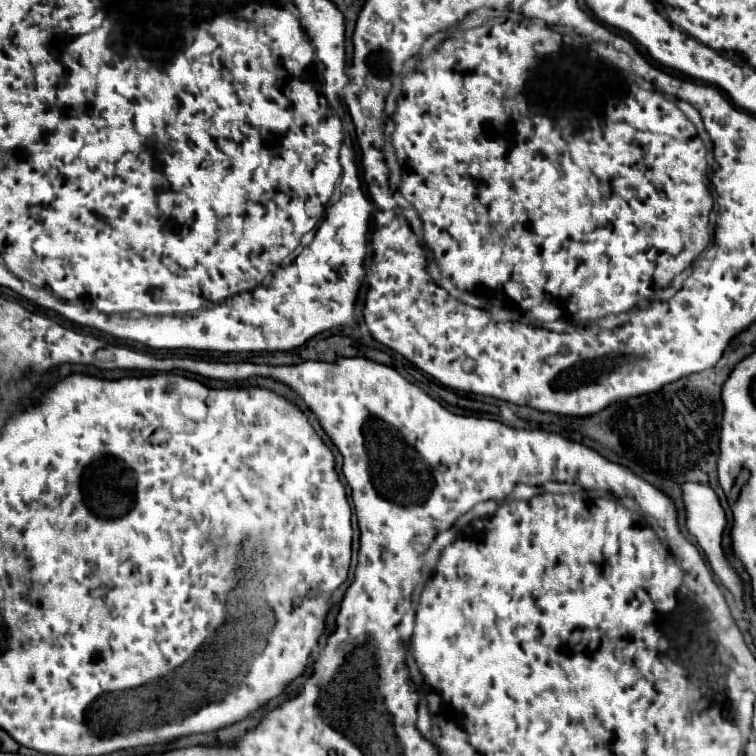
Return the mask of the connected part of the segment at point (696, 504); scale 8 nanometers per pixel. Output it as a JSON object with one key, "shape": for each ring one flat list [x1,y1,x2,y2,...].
{"shape":[[682,483,680,489,682,489,684,509,686,509,686,529,688,529,688,533,696,537,698,545,702,547,702,551,704,551,710,567,712,567,712,571,722,581,722,585,726,589,730,589,736,599,740,599,742,597,742,581,736,575,734,567,730,567,730,563,728,563,728,559,722,551,722,543,720,543,724,527,726,527,726,515,724,515,724,509,722,509,720,501,718,501,718,495,712,491,712,487,700,485,700,483]]}

